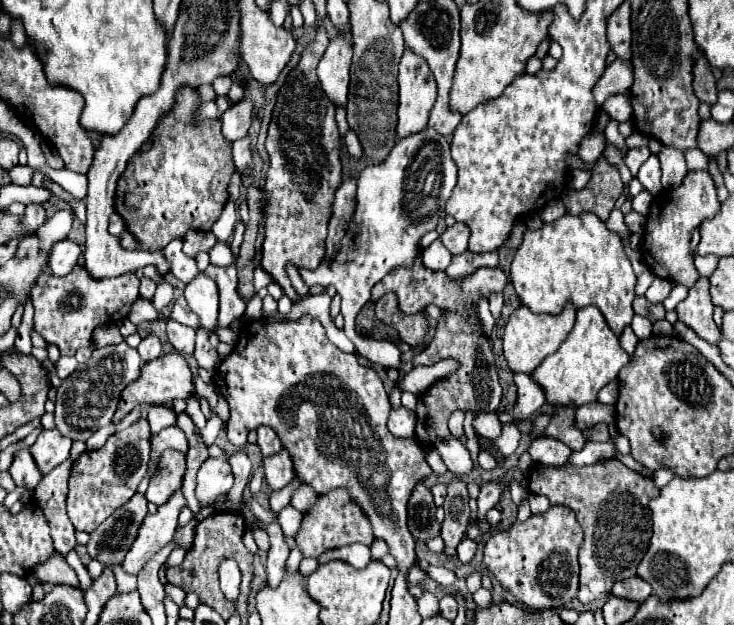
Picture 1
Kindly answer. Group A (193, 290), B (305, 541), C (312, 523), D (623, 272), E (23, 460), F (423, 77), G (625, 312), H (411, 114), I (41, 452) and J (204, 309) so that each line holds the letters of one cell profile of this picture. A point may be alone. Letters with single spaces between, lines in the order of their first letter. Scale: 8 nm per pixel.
A J
B C
D G
E
F H
I

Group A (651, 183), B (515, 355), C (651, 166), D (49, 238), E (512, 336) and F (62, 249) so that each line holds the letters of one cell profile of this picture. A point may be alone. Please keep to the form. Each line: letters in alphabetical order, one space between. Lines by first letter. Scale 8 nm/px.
A C
B E
D
F

